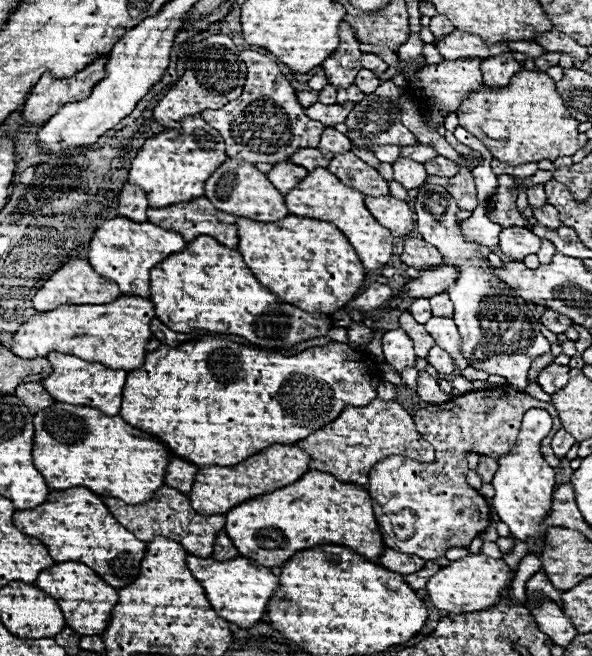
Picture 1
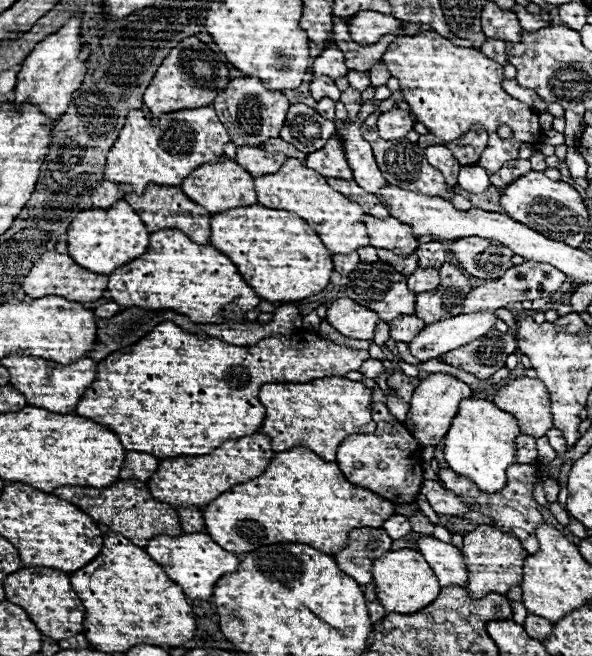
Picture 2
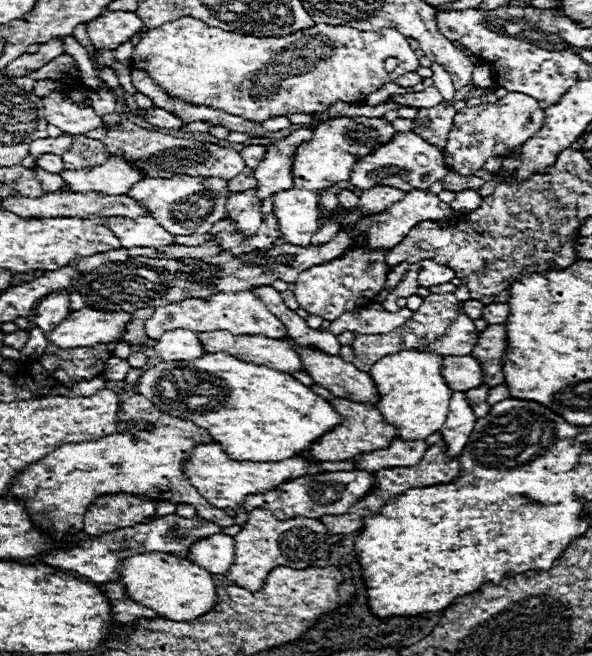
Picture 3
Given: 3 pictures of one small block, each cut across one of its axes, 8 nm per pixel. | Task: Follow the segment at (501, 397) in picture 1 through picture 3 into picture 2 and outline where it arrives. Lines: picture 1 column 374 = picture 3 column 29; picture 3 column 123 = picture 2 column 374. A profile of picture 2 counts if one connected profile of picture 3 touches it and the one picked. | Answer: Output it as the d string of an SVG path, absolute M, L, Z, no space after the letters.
M382 402L372 404L372 418L376 422L376 432L372 434L348 435L338 448L338 466L348 478L348 482L368 488L386 500L400 504L400 496L412 496L416 502L422 488L422 450L408 428L398 422Z

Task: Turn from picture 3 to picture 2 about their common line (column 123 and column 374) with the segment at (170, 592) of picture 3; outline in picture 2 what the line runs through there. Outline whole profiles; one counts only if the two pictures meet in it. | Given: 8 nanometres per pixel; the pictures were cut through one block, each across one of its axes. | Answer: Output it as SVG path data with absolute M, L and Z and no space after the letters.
M408 548L398 552L388 552L376 558L376 562L372 564L372 576L374 576L372 582L376 586L378 600L388 612L414 614L416 610L428 606L428 602L434 602L436 594L440 592L440 584L434 570L416 550L408 550Z

